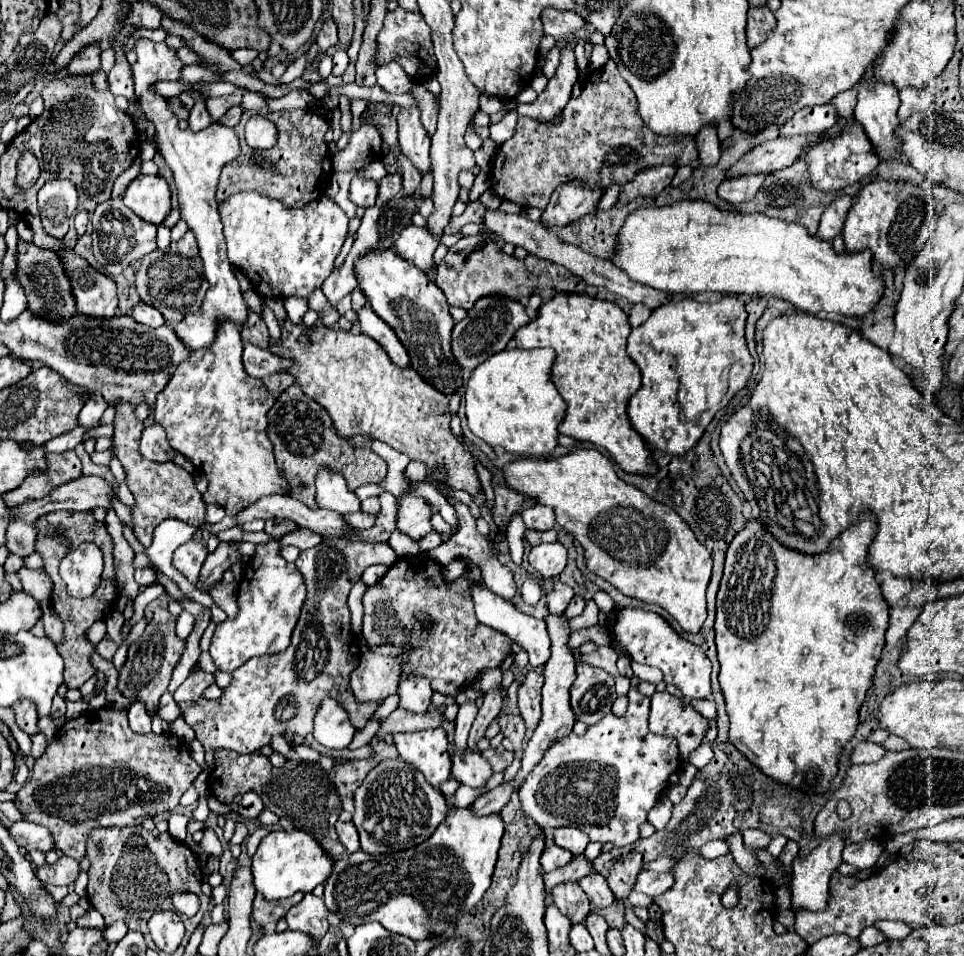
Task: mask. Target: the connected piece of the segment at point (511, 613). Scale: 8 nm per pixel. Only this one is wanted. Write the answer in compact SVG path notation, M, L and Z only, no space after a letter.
M476 585L472 589L472 597L474 597L474 607L476 607L476 617L480 623L494 627L498 631L506 631L506 635L512 635L512 639L516 643L520 643L524 647L524 651L528 651L530 655L530 665L544 665L548 661L550 655L550 639L548 639L548 631L546 631L546 623L538 621L530 615L520 613L510 601L498 597L496 593L488 591L488 587L484 585Z

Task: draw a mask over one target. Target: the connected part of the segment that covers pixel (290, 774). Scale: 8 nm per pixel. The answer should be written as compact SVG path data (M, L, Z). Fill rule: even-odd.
M216 749L214 769L210 773L208 787L210 787L210 793L220 803L226 803L226 805L230 805L236 795L242 795L248 789L252 789L262 797L266 809L270 809L278 817L288 819L288 823L308 831L320 843L320 847L324 847L324 851L332 857L332 861L338 861L338 857L346 851L338 841L338 835L334 829L334 823L342 811L342 805L334 791L332 777L326 775L318 765L312 765L306 761L286 761L282 769L276 769L270 763L270 759L262 753L240 755L236 751Z

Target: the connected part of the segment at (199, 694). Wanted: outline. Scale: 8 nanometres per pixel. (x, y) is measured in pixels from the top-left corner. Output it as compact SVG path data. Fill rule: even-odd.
M194 667L188 675L188 679L174 691L176 701L198 701L204 697L204 691L214 685L216 679L212 673L206 673L200 667Z

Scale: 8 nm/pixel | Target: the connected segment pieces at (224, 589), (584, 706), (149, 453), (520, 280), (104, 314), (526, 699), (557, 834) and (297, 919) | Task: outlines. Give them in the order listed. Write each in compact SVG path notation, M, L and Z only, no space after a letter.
M220 583L220 587L216 587L216 591L212 591L212 597L216 599L216 603L226 611L226 615L232 619L238 613L236 607L236 587L238 583Z
M578 663L576 681L572 683L570 695L576 719L584 721L586 725L596 725L604 715L610 713L616 699L614 679L604 669Z
M150 423L142 431L142 441L140 441L140 451L146 459L150 461L170 461L174 455L174 449L168 443L166 429L160 423Z
M488 235L462 237L452 245L436 269L436 285L444 291L450 305L472 309L476 299L484 295L508 295L520 303L528 303L530 293L536 289L536 277L526 271L524 263L512 255L502 253Z
M60 251L64 263L68 263L68 275L72 275L72 287L76 287L76 301L80 313L86 317L110 319L116 315L118 297L116 283L96 271L86 259L74 251Z
M526 673L526 679L524 683L520 685L520 691L518 691L518 707L520 707L520 715L526 723L528 729L536 729L538 727L538 721L540 721L540 715L542 715L542 709L540 709L540 689L544 685L544 675L542 673Z
M562 827L562 829L554 829L554 843L558 847L568 849L574 855L582 855L584 849L586 849L586 845L590 843L590 839L588 839L588 835L580 833L574 827L568 827L568 829Z
M306 893L304 899L286 913L288 929L302 931L312 939L320 939L328 931L328 909L314 893Z

